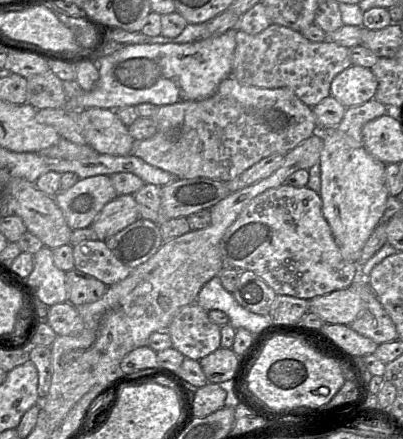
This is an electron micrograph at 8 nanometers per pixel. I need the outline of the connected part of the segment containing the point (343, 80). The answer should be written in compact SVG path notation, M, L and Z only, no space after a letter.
M351 65L334 77L330 95L346 108L375 99L378 81L370 68Z

